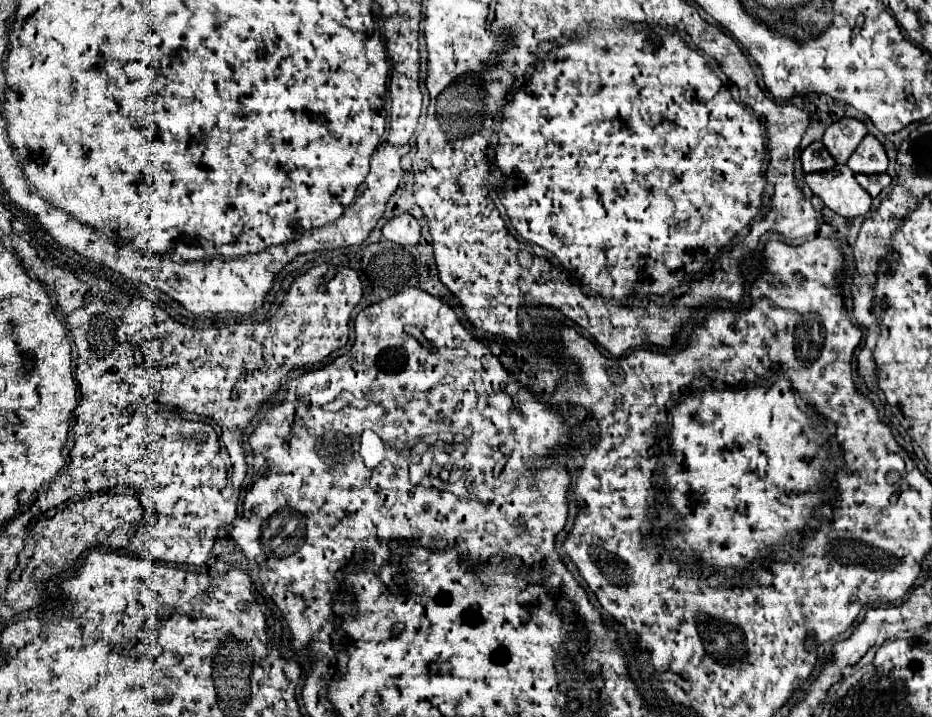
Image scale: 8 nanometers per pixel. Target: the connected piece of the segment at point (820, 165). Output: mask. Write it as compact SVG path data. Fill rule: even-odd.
M814 142L802 152L802 168L806 174L830 170L830 168L834 168L834 164L836 164L836 160L830 156L830 152L826 150L826 146L822 142Z

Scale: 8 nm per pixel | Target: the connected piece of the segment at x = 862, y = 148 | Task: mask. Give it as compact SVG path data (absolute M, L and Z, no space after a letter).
M868 134L852 152L846 166L856 174L880 174L888 168L888 156L884 146L872 134Z

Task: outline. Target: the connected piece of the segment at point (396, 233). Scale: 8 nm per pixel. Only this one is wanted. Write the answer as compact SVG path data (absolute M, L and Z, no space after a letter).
M400 214L386 222L382 234L398 246L416 246L420 242L420 224L410 214Z

